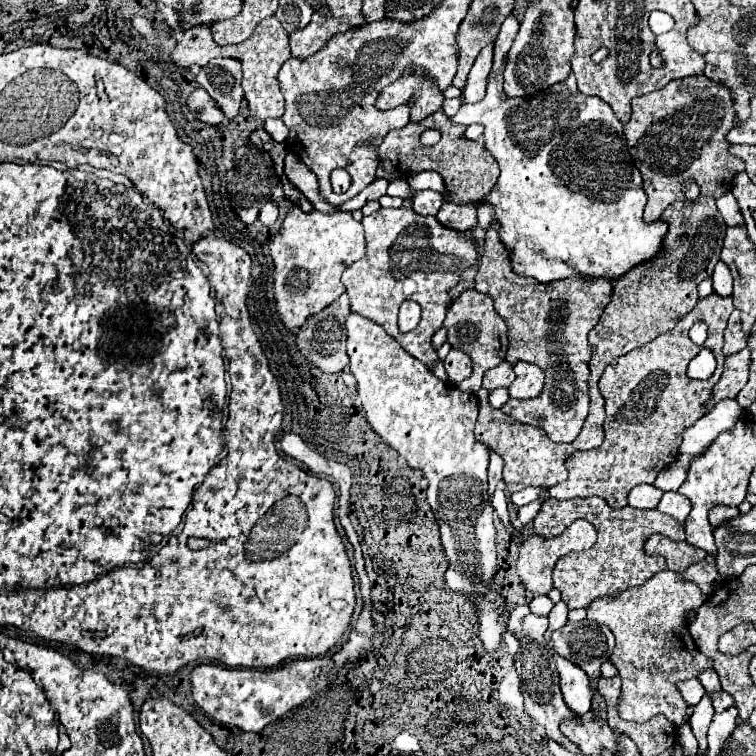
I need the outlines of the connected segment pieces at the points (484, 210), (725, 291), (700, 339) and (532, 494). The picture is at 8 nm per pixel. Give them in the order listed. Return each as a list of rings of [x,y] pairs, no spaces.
[[[480,203],[478,205],[478,227],[488,229],[492,223],[492,215],[494,215],[492,207],[488,207],[488,203]]]
[[[718,261],[716,267],[714,267],[714,273],[712,273],[712,279],[714,279],[714,291],[718,295],[732,295],[732,273],[728,271],[728,265],[724,261]]]
[[[694,323],[692,329],[690,329],[690,339],[696,345],[704,345],[704,341],[706,341],[706,325],[704,323]]]
[[[526,487],[526,489],[518,491],[518,493],[512,493],[512,503],[516,507],[522,507],[522,505],[534,501],[534,499],[540,499],[540,497],[546,499],[546,489],[542,489],[542,487]]]

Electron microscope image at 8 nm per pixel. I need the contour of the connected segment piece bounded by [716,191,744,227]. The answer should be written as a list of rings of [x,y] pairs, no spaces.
[[[730,191],[726,195],[722,195],[716,203],[718,203],[718,211],[724,217],[726,225],[734,227],[734,225],[742,225],[744,223],[740,207],[738,207],[738,203],[736,203],[736,199],[734,199],[734,195]]]

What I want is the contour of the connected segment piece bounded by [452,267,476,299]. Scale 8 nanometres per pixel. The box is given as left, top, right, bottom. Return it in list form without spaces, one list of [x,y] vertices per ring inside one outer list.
[[[476,267],[462,273],[462,279],[460,279],[458,287],[452,289],[452,299],[456,299],[464,289],[472,289],[472,287],[474,287],[474,275],[476,275]]]

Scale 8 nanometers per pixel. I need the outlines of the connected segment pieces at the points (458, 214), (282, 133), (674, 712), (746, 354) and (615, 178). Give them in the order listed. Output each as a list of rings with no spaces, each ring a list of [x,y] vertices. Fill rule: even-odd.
[[[444,203],[438,211],[438,221],[450,229],[466,231],[476,227],[476,205],[474,203]],[[472,205],[472,207],[470,207]]]
[[[280,118],[266,119],[266,121],[264,121],[264,129],[270,133],[270,137],[272,137],[274,141],[280,141],[280,143],[286,141],[286,137],[288,137],[289,134],[288,127],[282,123],[282,119]]]
[[[664,569],[664,571],[658,571],[652,579],[648,579],[644,585],[626,589],[624,593],[616,595],[614,599],[612,597],[596,599],[588,607],[588,619],[608,625],[616,637],[616,647],[610,655],[610,661],[616,665],[616,669],[620,671],[620,677],[622,677],[622,697],[620,697],[620,705],[618,705],[618,713],[622,719],[644,723],[644,721],[652,719],[654,715],[662,713],[676,727],[682,727],[688,723],[686,711],[690,709],[690,705],[682,699],[676,683],[682,679],[698,677],[704,669],[714,665],[712,659],[708,659],[704,653],[698,651],[694,639],[688,635],[688,615],[692,611],[698,611],[702,599],[706,599],[706,597],[696,583],[686,581],[682,577],[682,573]]]
[[[742,349],[740,353],[726,357],[724,373],[708,399],[706,411],[710,411],[710,407],[720,403],[722,399],[736,399],[736,395],[740,393],[740,389],[748,381],[748,365],[750,365],[750,351],[748,349]]]
[[[514,13],[508,15],[500,27],[496,43],[486,45],[478,53],[468,73],[468,83],[462,95],[466,103],[474,105],[466,103],[462,105],[462,99],[446,99],[442,105],[444,113],[451,117],[453,123],[465,126],[469,123],[484,125],[484,139],[486,139],[484,145],[500,165],[498,183],[484,197],[484,201],[488,201],[496,211],[494,221],[500,223],[500,241],[502,241],[502,229],[506,237],[518,241],[518,243],[504,243],[512,253],[512,269],[518,275],[534,277],[540,283],[550,283],[574,275],[616,279],[626,271],[630,271],[634,265],[656,257],[668,227],[664,221],[656,221],[650,225],[642,221],[644,203],[648,199],[642,189],[640,171],[634,167],[634,161],[628,153],[628,145],[624,139],[624,123],[616,119],[614,111],[600,97],[582,95],[576,87],[574,75],[570,75],[562,83],[552,85],[548,91],[536,93],[532,97],[512,99],[502,93],[504,59],[508,49],[512,47],[518,27],[520,23],[516,15]]]

